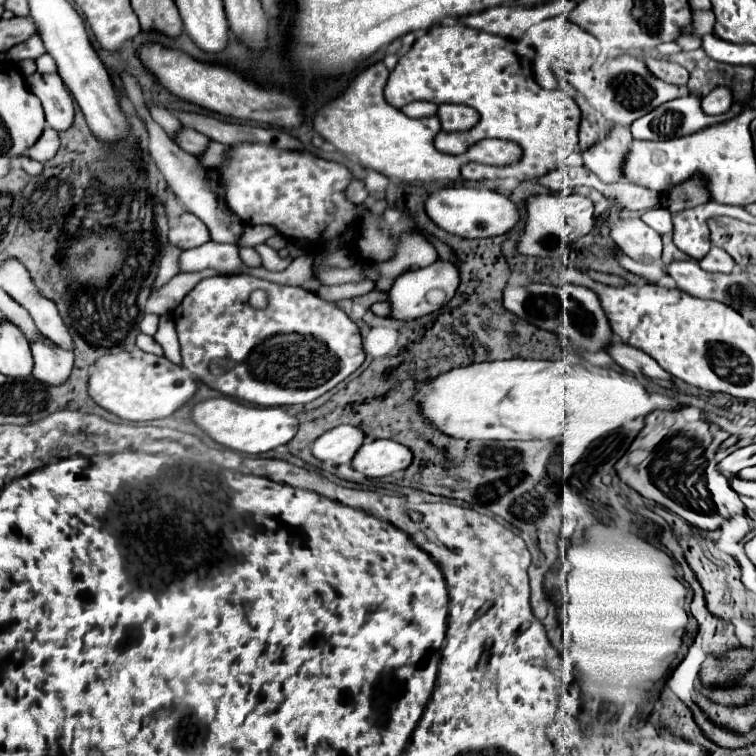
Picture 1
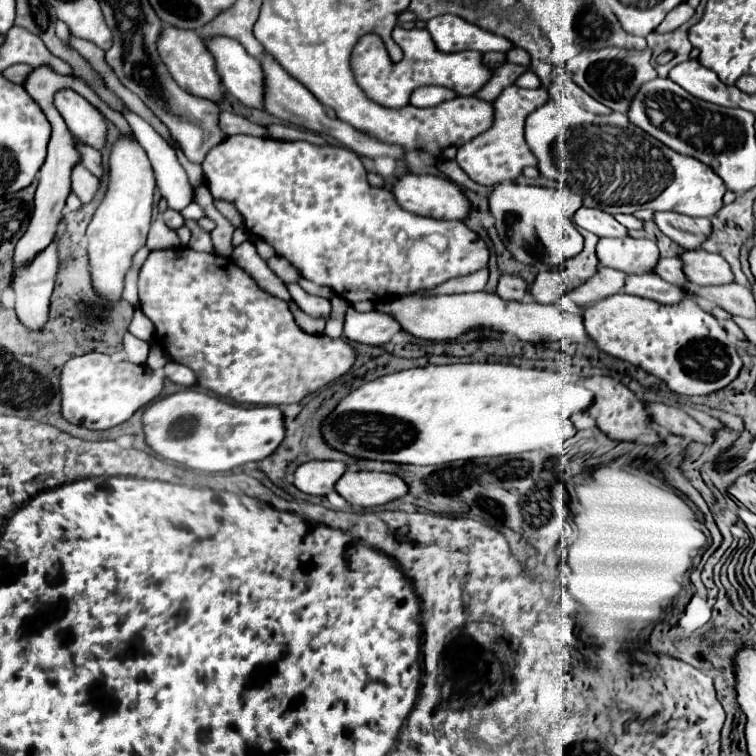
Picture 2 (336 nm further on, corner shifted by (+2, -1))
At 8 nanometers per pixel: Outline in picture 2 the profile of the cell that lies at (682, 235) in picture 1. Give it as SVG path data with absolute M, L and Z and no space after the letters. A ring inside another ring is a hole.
M656 213L654 221L664 235L684 249L698 249L700 243L708 239L708 231L712 231L710 219L686 217L680 213Z

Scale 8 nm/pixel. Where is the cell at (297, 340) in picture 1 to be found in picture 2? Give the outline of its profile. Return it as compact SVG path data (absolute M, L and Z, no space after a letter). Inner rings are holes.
M190 247L150 251L146 263L140 269L140 277L138 277L138 297L140 297L140 309L142 309L142 313L156 327L156 341L164 347L164 351L170 355L170 359L176 361L176 363L182 363L182 365L190 367L196 373L198 385L202 389L208 389L208 391L212 391L212 393L216 393L220 397L226 397L226 399L230 399L234 403L240 403L240 405L282 405L282 403L298 403L308 393L314 393L316 389L320 389L320 387L328 385L330 381L338 379L340 375L344 375L352 367L352 363L354 363L354 349L350 347L350 343L346 343L344 339L330 339L330 337L324 337L324 335L308 335L308 333L304 333L296 325L296 321L294 321L288 305L282 299L276 299L274 295L268 295L232 259L220 257L216 253L198 253L198 251L192 251Z

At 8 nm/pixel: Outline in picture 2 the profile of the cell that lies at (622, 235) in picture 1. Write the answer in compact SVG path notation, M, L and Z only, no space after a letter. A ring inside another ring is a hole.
M580 207L574 217L572 217L574 225L598 235L598 237L626 237L628 231L606 211L600 209L588 209L588 207Z

